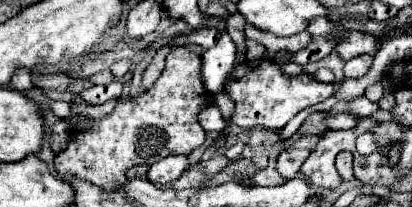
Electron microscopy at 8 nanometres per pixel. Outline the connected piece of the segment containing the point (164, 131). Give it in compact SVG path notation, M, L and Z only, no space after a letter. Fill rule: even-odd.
M175 47L165 61L165 69L155 85L139 97L119 99L115 109L89 129L71 129L65 151L55 155L55 169L61 177L77 175L103 189L117 189L125 181L125 171L135 165L153 165L169 155L189 155L205 141L205 131L197 121L207 91L201 83L201 57L187 47Z

